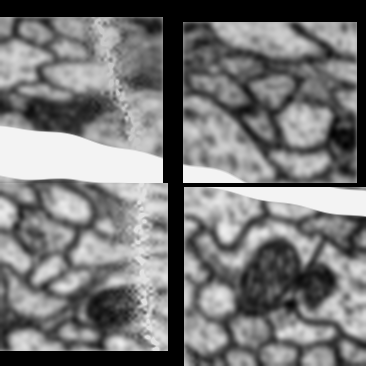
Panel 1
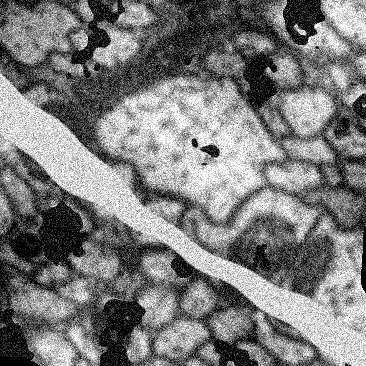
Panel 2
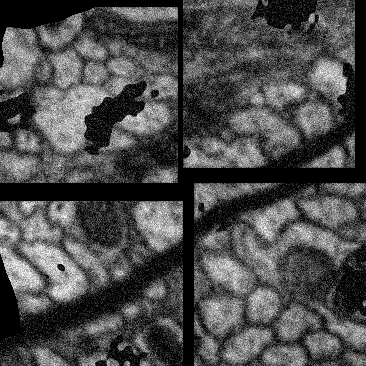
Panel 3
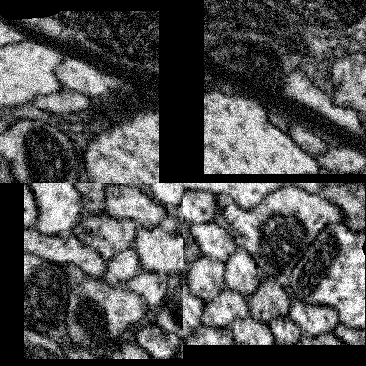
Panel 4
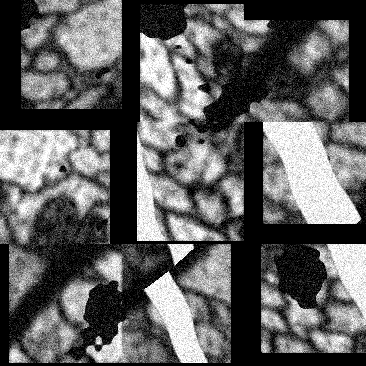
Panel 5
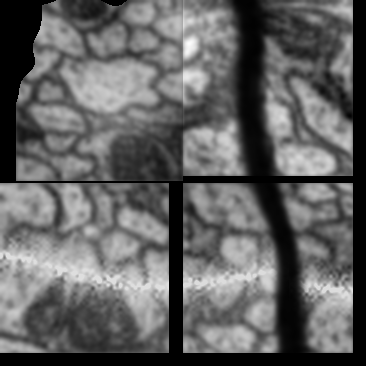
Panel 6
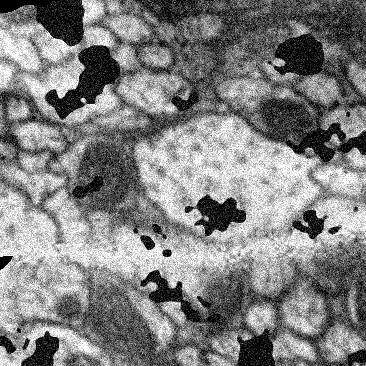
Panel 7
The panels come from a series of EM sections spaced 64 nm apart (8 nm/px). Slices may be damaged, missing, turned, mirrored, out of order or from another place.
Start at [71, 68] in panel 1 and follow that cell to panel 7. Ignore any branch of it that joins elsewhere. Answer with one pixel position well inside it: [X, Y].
[161, 93]

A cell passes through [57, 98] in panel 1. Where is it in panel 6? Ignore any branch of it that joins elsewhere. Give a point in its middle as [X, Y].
[168, 114]

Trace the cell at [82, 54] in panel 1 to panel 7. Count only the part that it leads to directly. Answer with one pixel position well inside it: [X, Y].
[125, 57]

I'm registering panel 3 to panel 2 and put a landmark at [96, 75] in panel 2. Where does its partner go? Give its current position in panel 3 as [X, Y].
[124, 142]

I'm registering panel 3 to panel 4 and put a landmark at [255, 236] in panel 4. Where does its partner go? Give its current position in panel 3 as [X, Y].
[282, 272]

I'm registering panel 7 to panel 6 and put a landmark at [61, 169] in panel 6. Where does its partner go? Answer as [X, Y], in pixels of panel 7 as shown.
[30, 186]

